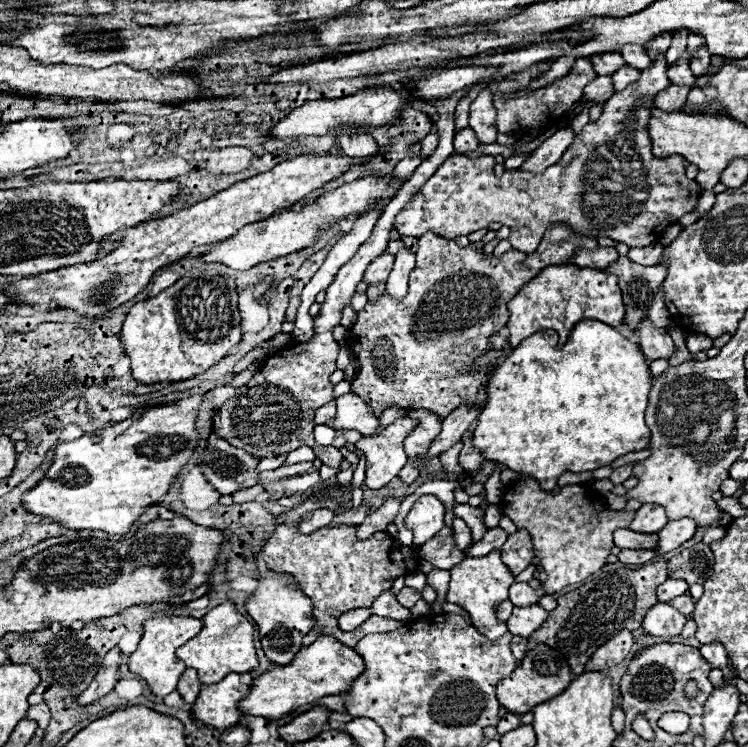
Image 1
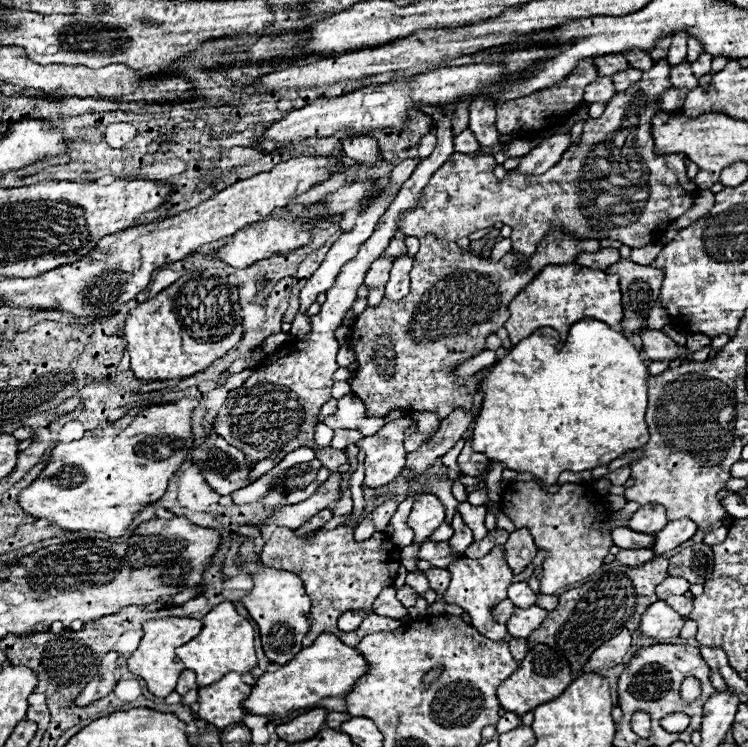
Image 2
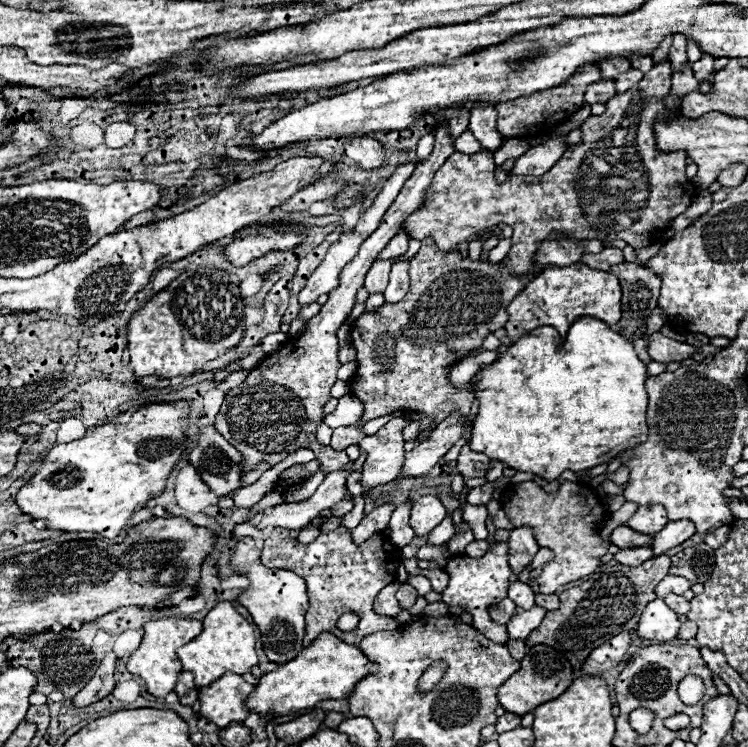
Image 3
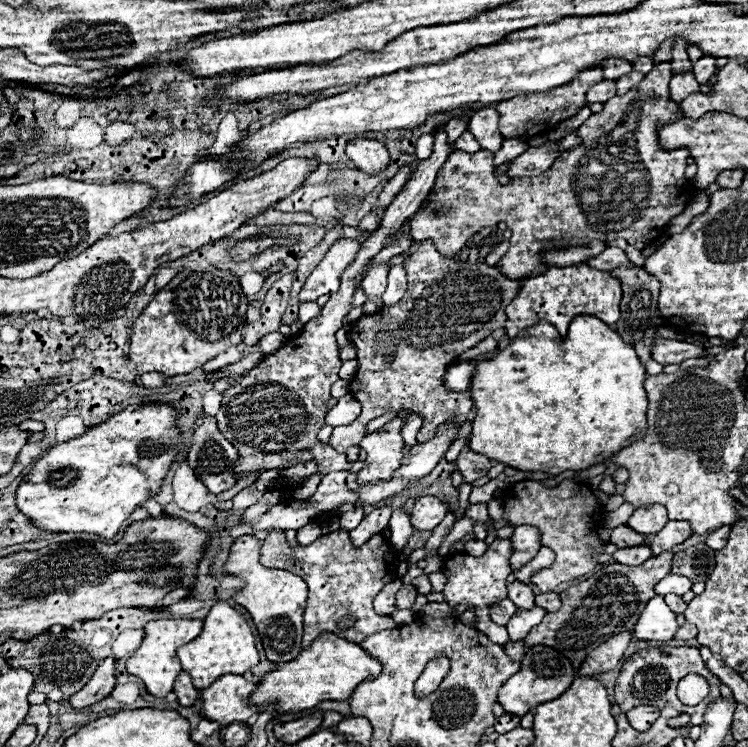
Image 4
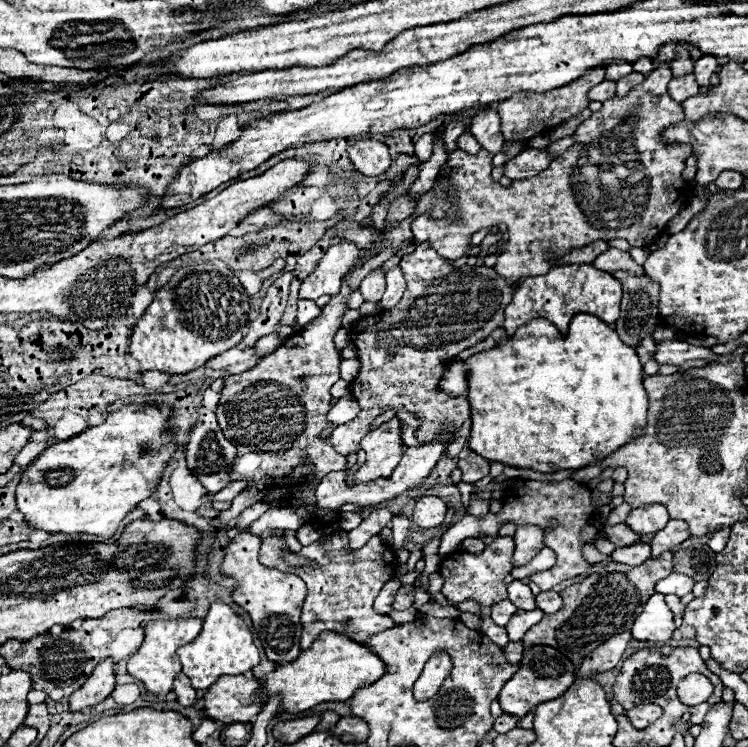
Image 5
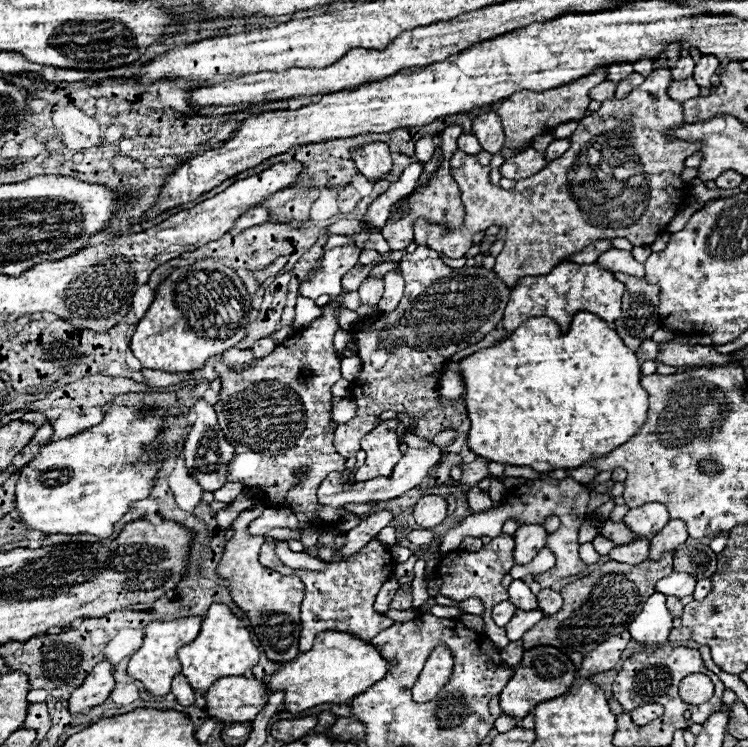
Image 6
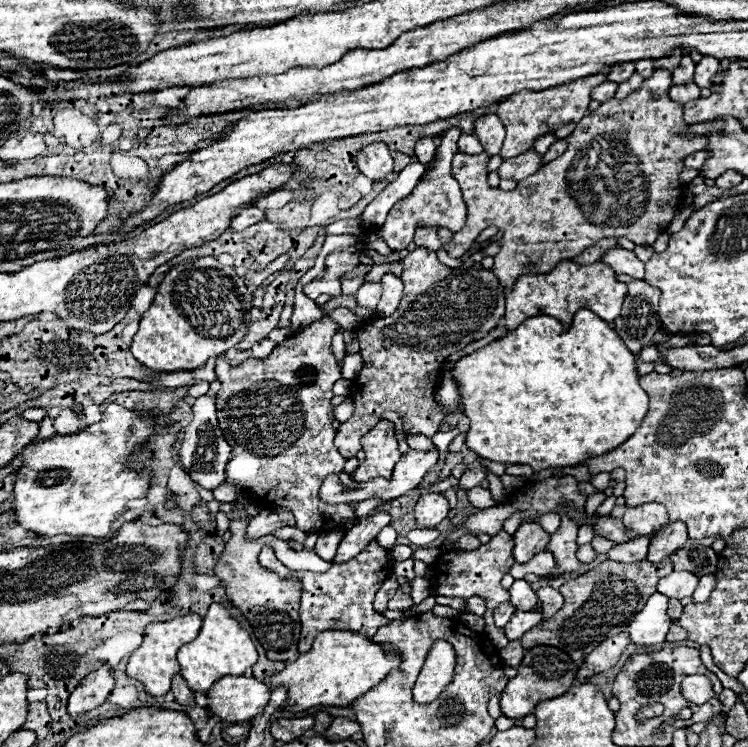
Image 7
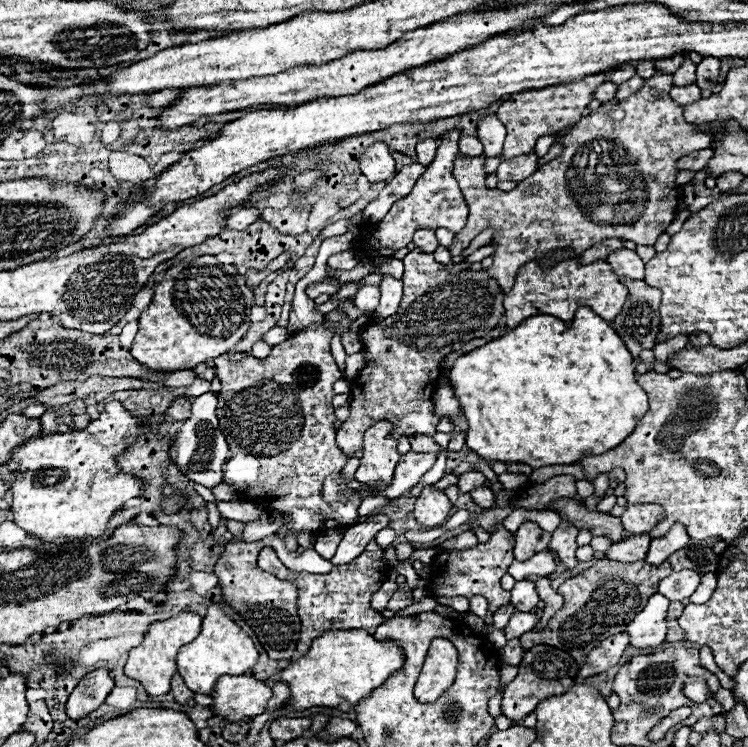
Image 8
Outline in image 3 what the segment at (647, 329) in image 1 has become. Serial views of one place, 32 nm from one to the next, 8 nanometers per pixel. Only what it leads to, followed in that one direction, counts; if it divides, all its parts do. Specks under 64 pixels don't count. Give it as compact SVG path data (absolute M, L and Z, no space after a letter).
M654 332L648 338L648 354L656 362L664 362L664 364L682 362L686 358L692 358L698 352L700 352L698 348L694 348L690 344L684 346L682 342L676 342L676 340L670 340L670 338L662 336L660 332Z

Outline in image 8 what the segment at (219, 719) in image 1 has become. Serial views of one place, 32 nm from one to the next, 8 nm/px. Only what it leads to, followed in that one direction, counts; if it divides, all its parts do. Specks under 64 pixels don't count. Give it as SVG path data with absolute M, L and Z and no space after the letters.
M222 676L216 684L212 710L226 722L250 720L252 716L262 714L272 696L270 686L254 676Z

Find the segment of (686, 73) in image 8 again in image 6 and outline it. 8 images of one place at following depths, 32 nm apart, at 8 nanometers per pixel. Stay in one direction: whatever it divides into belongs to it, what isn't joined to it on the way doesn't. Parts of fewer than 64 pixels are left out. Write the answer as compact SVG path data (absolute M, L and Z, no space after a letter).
M680 48L680 52L682 52L684 58L680 58L678 64L672 68L672 78L674 78L674 80L686 80L686 78L690 78L692 72L694 72L694 60L688 56L688 50Z

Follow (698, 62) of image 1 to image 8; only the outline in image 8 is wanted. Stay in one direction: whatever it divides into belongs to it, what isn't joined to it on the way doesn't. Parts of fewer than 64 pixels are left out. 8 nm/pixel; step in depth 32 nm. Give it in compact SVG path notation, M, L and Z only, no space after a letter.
M706 56L706 58L698 64L696 84L698 84L702 90L712 90L712 88L718 84L720 66L722 66L720 60L716 60L716 58L712 58L712 56Z

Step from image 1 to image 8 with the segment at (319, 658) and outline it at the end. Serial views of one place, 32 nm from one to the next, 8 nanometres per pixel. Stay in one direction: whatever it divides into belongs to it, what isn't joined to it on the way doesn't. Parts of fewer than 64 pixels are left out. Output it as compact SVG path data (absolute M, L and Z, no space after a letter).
M334 630L314 638L306 656L298 658L270 680L284 680L290 686L292 696L288 704L294 704L296 712L312 706L348 712L380 688L394 672L400 672L404 660L404 650L392 640L374 640L366 630Z

